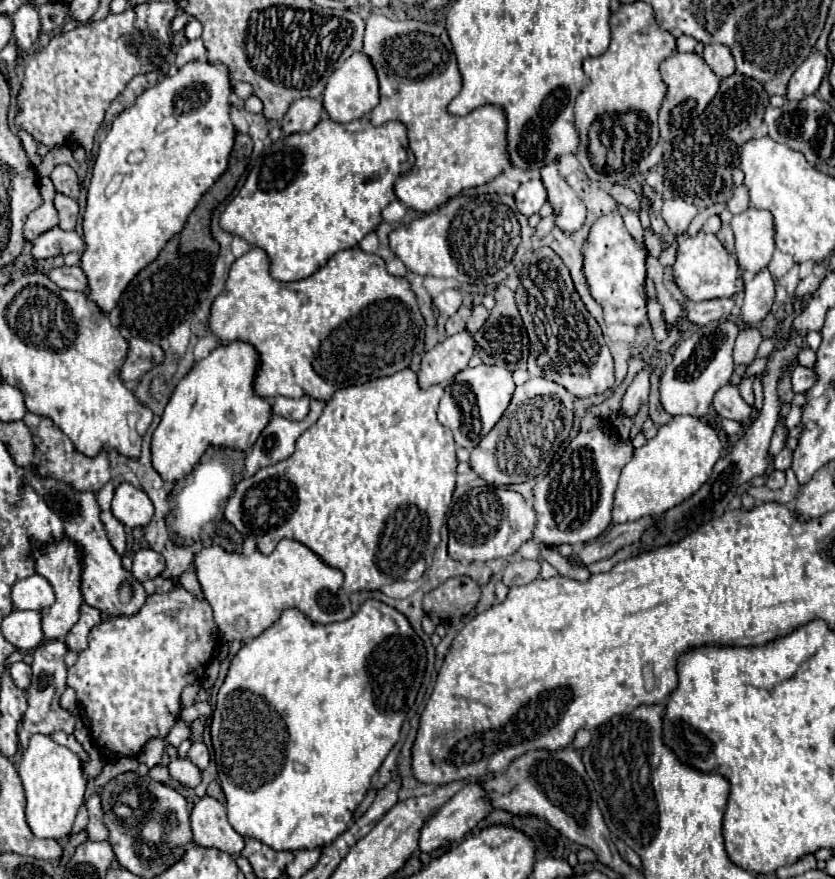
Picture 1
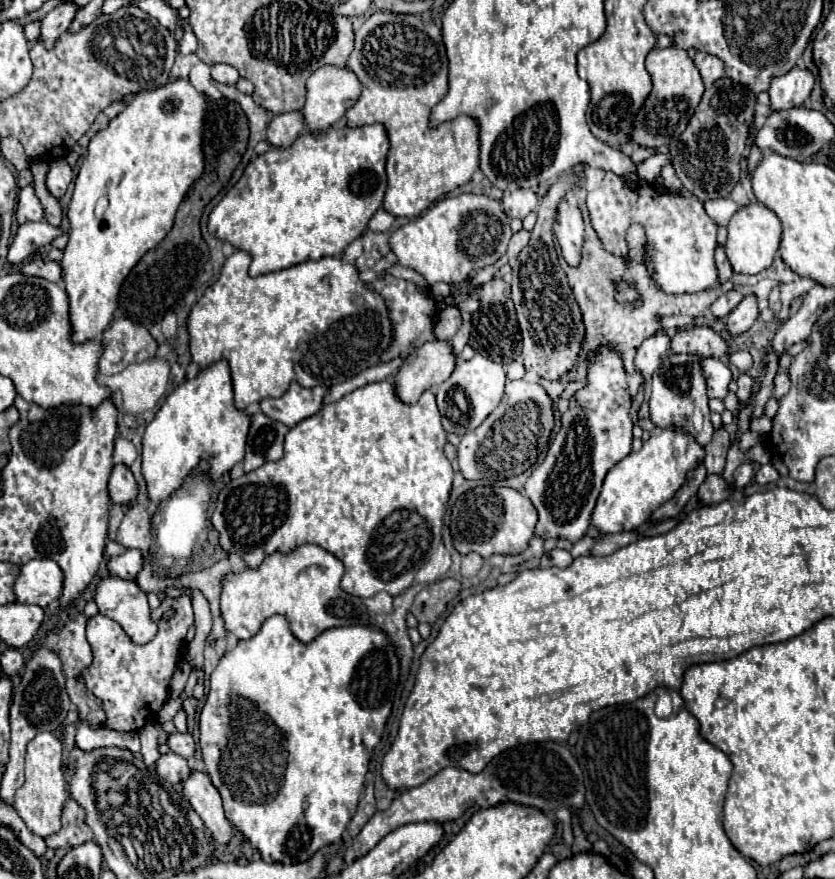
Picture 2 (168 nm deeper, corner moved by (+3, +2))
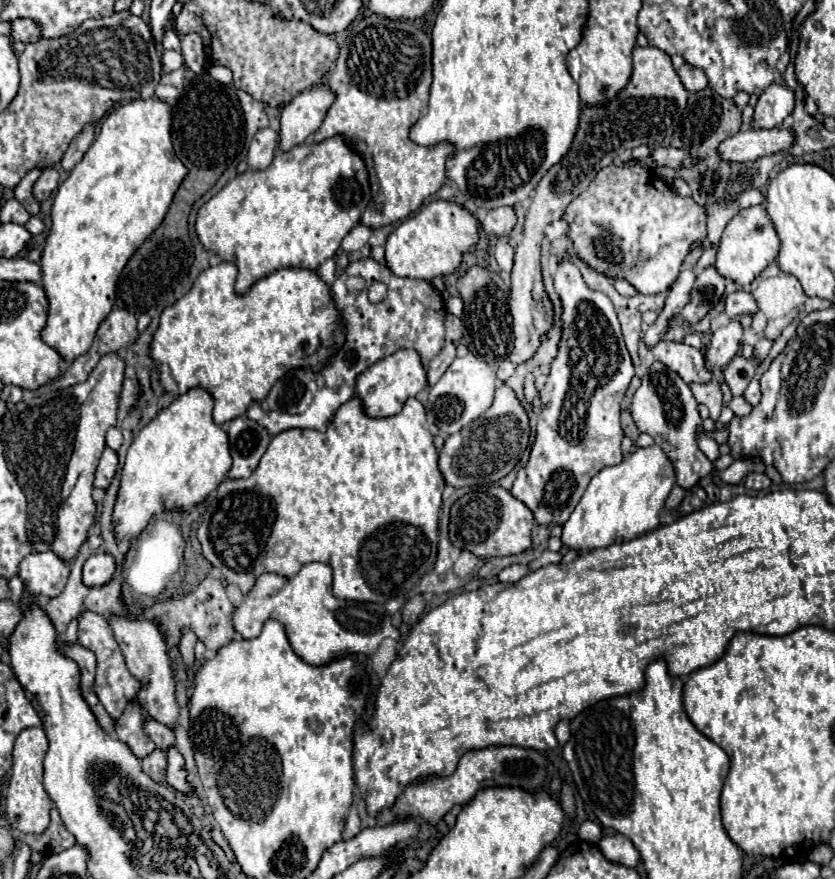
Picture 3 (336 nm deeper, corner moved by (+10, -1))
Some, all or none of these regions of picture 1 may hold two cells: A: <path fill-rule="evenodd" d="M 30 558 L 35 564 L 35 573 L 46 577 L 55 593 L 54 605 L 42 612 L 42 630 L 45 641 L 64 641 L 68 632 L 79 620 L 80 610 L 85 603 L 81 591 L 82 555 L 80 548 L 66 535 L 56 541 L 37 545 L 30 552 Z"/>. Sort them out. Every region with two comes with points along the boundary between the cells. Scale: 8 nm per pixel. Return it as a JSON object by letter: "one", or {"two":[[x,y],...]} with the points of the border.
{"A":"one"}

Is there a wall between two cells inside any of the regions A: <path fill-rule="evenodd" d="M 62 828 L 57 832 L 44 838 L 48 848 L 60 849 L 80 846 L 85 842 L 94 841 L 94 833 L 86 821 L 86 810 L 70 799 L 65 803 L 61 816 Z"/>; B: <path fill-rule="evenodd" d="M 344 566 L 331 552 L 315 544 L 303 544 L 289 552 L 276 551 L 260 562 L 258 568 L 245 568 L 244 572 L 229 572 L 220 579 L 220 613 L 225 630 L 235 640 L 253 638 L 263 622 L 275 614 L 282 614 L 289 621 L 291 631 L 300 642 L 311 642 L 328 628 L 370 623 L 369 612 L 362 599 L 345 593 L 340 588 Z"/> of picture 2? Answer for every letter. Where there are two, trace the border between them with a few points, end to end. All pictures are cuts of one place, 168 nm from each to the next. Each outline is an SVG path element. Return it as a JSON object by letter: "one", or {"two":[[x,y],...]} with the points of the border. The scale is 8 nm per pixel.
{"A":"one","B":"one"}

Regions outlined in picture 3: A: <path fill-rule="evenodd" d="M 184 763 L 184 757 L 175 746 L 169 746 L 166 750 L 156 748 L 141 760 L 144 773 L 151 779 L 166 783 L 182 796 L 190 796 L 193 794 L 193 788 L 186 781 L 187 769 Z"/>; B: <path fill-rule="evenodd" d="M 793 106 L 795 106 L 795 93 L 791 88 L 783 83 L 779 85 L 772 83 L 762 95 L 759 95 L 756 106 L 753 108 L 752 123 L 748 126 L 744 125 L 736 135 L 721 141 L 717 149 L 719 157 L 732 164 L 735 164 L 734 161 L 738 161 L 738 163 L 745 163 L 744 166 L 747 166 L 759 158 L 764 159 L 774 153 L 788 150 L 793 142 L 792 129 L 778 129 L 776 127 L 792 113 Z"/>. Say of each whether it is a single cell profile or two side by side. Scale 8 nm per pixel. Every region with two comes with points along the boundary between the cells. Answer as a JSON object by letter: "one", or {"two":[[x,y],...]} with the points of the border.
{"A":{"two":[[165,750],[166,766],[165,782]]},"B":{"two":[[747,126],[754,129],[775,128]]}}

